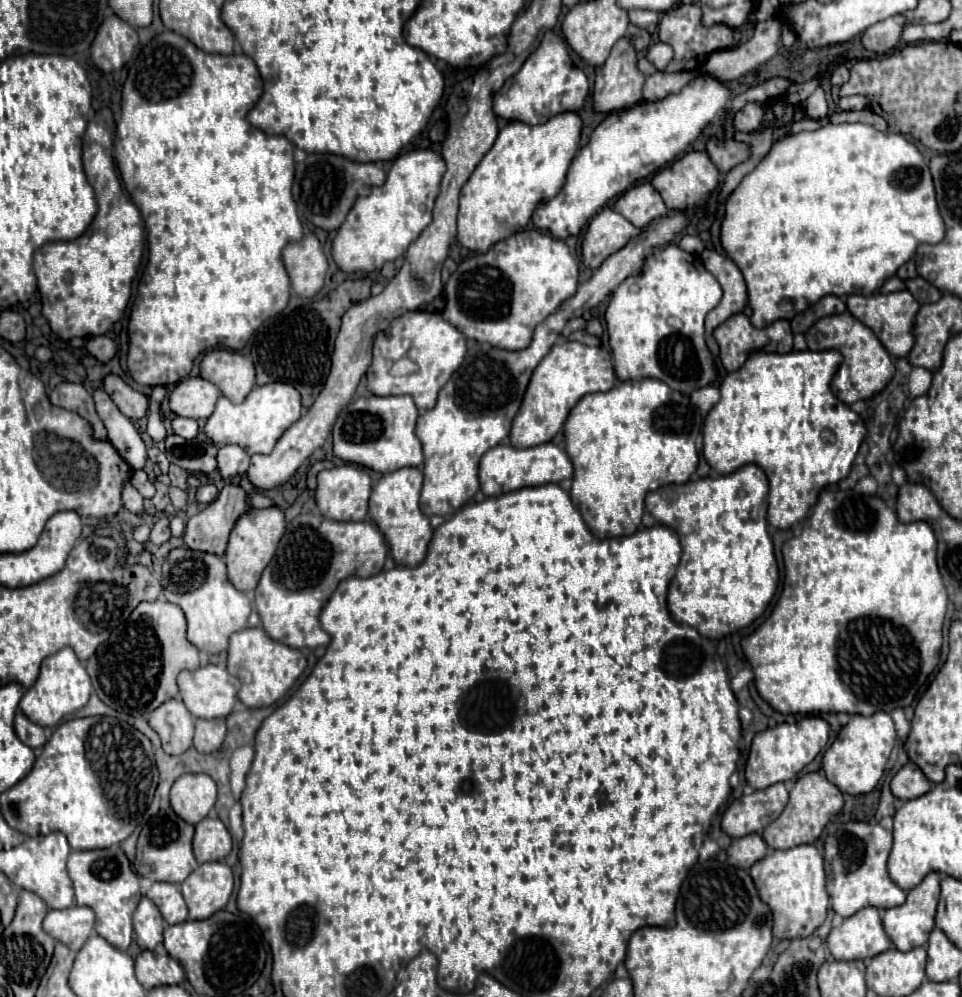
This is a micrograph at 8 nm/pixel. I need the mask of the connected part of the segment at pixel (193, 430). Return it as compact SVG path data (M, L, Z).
M175 417L171 421L171 427L173 427L173 433L175 435L181 435L185 439L193 439L197 435L197 421L195 419L187 419L187 417Z

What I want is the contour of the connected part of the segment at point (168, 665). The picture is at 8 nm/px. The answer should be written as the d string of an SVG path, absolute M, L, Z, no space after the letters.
M163 597L155 601L141 601L129 619L117 627L87 661L87 673L97 697L111 709L135 717L147 717L161 703L177 697L179 671L199 667L199 649L187 641L185 631L185 615L175 603L169 603Z

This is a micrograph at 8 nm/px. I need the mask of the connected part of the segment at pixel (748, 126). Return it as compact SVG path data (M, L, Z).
M747 103L741 111L733 115L733 127L745 133L757 131L761 127L763 113L765 113L765 103Z

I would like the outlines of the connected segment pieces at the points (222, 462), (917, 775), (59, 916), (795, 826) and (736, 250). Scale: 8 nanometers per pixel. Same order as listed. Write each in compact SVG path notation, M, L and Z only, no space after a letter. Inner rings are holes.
M225 445L217 453L217 465L223 479L241 477L249 469L249 455L237 445Z
M907 763L905 767L901 767L897 771L897 775L891 779L891 793L897 799L901 799L901 801L909 801L909 799L921 797L929 789L931 789L931 783L921 773L921 769L915 767L913 763Z
M69 907L53 909L43 919L43 931L53 939L65 943L73 953L77 953L95 925L95 913L89 907Z
M807 773L799 777L789 793L789 803L785 805L783 813L763 829L763 839L771 849L789 849L803 843L813 843L819 839L823 827L843 809L843 795L841 791L825 779L821 773Z
M825 123L825 127L817 129L817 131L801 131L795 135L787 135L779 141L773 143L771 151L763 157L763 161L741 179L741 183L737 185L737 189L729 195L727 203L725 203L725 219L721 223L721 245L727 251L727 255L733 259L733 263L737 263L739 271L745 277L747 283L747 297L749 297L749 307L753 309L751 315L751 323L753 327L767 327L777 319L783 319L783 311L779 309L781 299L791 299L795 311L805 311L809 309L813 303L817 303L817 299L825 297L825 295L837 295L837 297L847 297L847 295L871 295L873 291L877 291L885 279L893 277L895 271L907 263L913 255L917 245L921 243L939 243L945 235L945 223L939 215L937 209L937 201L935 201L935 189L933 189L933 181L931 181L931 173L927 163L923 161L921 153L917 151L917 147L913 143L909 143L901 133L881 133L871 125L863 125L863 123ZM901 169L915 169L919 179L913 181L913 185L907 189L903 183L895 181L897 173Z

